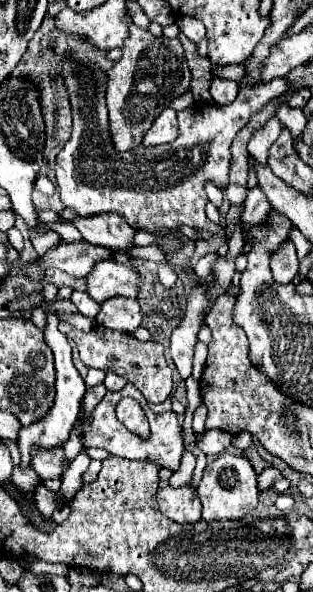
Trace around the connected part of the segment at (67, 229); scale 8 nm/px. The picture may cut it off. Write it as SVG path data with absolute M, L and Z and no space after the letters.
M64 222L63 224L47 224L43 223L38 226L38 230L40 232L46 232L46 230L54 230L58 232L58 234L62 234L62 238L64 238L64 242L82 242L84 238L82 238L82 234L78 232L78 228L76 226L72 226L72 222Z

